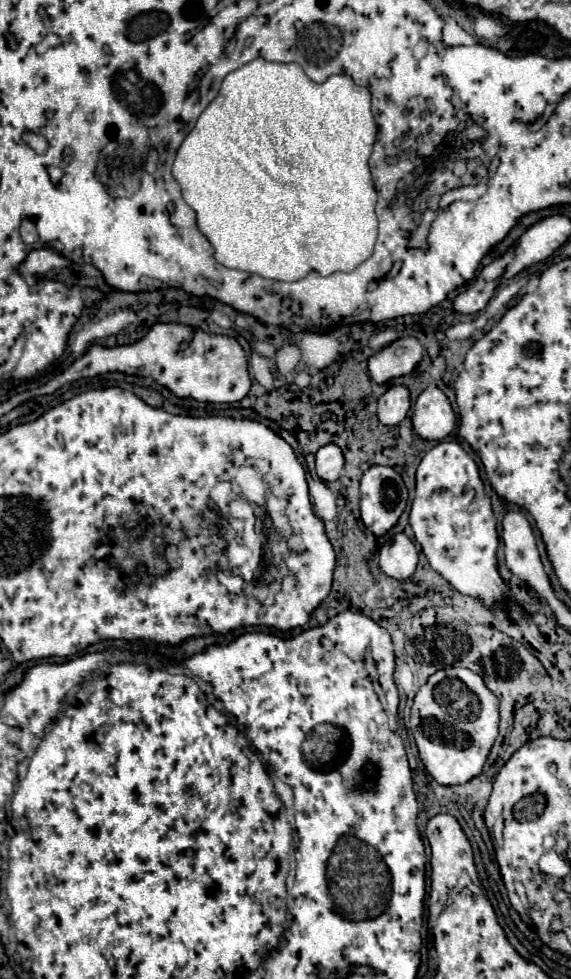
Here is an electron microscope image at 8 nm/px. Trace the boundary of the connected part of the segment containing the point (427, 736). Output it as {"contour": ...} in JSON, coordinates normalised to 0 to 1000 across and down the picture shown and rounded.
{"contour":[[[771,683],[729,708],[718,747],[725,749],[746,788],[771,802],[820,800],[844,790],[872,753],[872,712],[851,702],[848,694],[823,683]]]}

